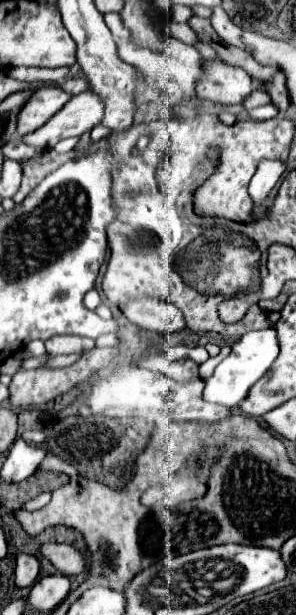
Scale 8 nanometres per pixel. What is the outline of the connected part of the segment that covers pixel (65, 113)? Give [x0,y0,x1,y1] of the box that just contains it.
[24,91,104,149]

